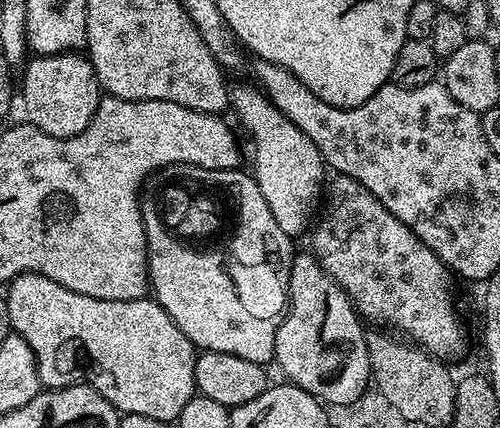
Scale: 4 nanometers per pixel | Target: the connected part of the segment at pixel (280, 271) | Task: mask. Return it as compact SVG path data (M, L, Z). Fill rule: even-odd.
M169 165L166 169L158 169L148 184L144 186L141 197L141 218L145 224L147 247L149 248L149 283L152 296L157 304L163 307L163 311L167 311L167 315L171 315L171 319L175 319L179 331L183 331L183 335L187 335L187 339L191 339L191 343L198 350L223 351L227 355L239 355L239 359L251 359L251 363L268 366L273 361L275 335L279 331L281 320L285 317L289 304L289 272L295 256L295 248L293 249L294 242L275 221L267 200L264 199L257 186L255 177L246 173L241 169L204 169L194 165ZM189 192L193 192L197 196L197 205L179 206L177 213L181 218L171 222L170 225L165 225L164 219L157 213L167 212L176 203L177 197Z

